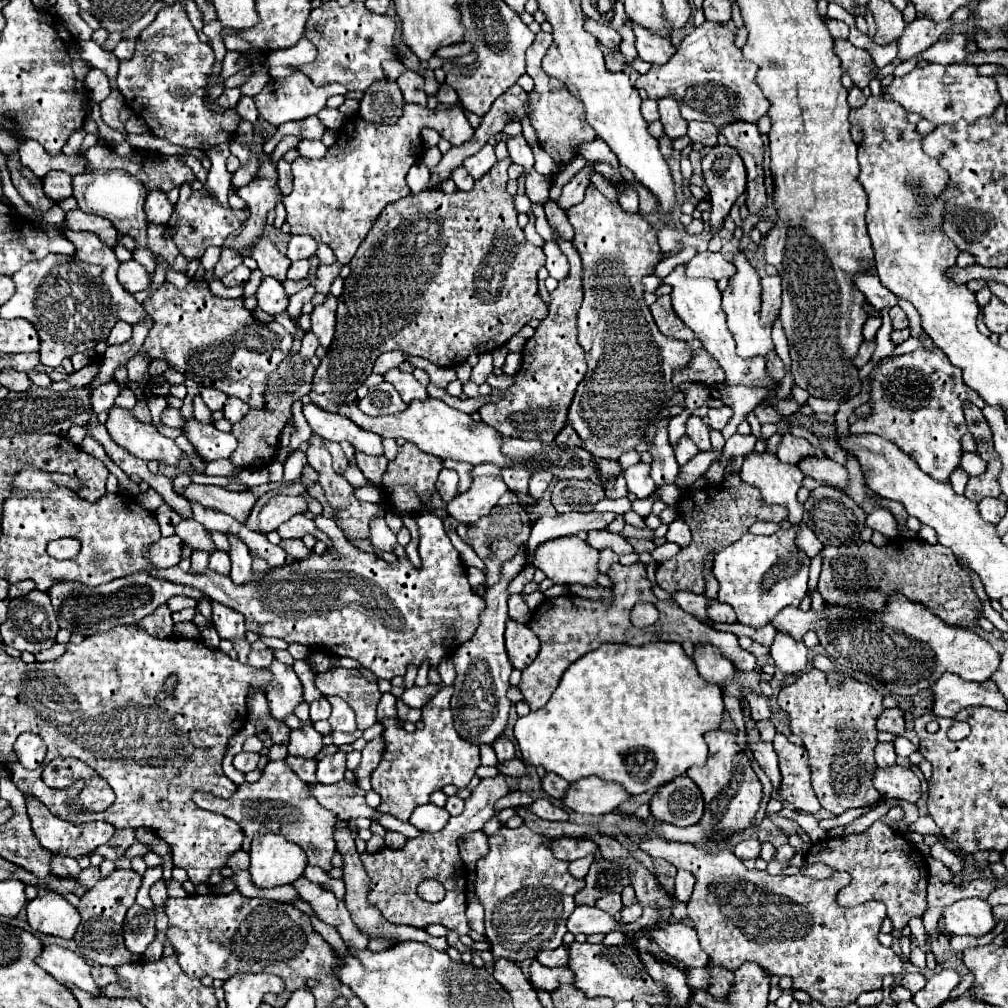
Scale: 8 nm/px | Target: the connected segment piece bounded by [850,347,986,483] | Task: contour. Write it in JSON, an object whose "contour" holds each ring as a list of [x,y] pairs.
{"contour":[[[920,347],[912,353],[886,357],[872,369],[868,381],[872,387],[868,405],[872,411],[868,417],[856,419],[850,425],[850,433],[874,433],[892,441],[908,453],[924,473],[946,483],[952,471],[960,467],[962,437],[970,433],[962,413],[962,401],[966,399],[976,407],[984,407],[984,399],[962,381],[962,371],[952,367],[948,357],[936,347]]]}

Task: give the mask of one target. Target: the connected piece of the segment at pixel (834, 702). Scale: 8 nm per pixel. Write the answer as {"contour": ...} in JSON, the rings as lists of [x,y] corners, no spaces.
{"contour":[[[812,669],[800,675],[792,685],[780,689],[778,705],[788,713],[790,731],[804,741],[804,749],[810,755],[812,787],[820,805],[840,815],[846,809],[870,807],[880,801],[880,793],[872,787],[872,767],[874,747],[878,743],[876,735],[876,715],[884,711],[884,693],[876,691],[868,683],[860,683],[842,673],[842,685],[838,689],[828,687],[826,675]]]}

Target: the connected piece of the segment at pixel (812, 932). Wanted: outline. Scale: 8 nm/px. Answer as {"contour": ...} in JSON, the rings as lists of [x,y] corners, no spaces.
{"contour":[[[632,823],[622,825],[624,835],[640,845],[652,857],[662,857],[670,861],[676,869],[690,871],[696,877],[694,893],[688,901],[688,917],[694,921],[694,929],[700,937],[702,949],[710,955],[710,963],[720,965],[728,971],[736,971],[742,963],[754,961],[762,965],[770,975],[792,977],[794,989],[806,991],[812,999],[820,1001],[824,1007],[844,1007],[856,1001],[862,991],[872,991],[882,987],[884,975],[900,975],[904,961],[892,949],[882,947],[878,941],[880,925],[886,917],[884,903],[868,901],[864,905],[842,909],[836,903],[836,893],[850,883],[848,873],[836,871],[828,879],[812,879],[804,875],[770,875],[768,871],[746,869],[742,859],[738,859],[730,849],[714,847],[702,849],[690,843],[672,843],[656,835],[654,831],[636,829]]]}

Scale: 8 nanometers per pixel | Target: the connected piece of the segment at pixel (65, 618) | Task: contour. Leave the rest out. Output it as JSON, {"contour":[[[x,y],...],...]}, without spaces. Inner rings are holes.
{"contour":[[[138,571],[120,579],[114,579],[106,585],[82,585],[80,581],[62,581],[56,583],[54,587],[48,589],[48,595],[52,599],[52,607],[58,615],[58,623],[62,629],[68,629],[72,633],[80,633],[84,637],[96,633],[96,631],[108,631],[116,625],[124,625],[124,623],[138,623],[142,621],[146,615],[154,613],[160,605],[164,605],[170,597],[174,595],[184,595],[184,597],[192,597],[196,601],[202,601],[206,595],[202,591],[198,591],[196,587],[184,587],[184,585],[176,585],[172,581],[154,577],[146,571]]]}

